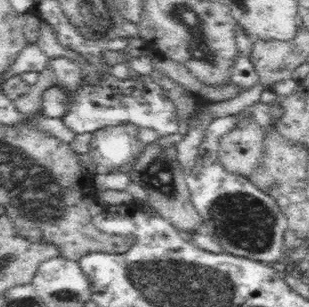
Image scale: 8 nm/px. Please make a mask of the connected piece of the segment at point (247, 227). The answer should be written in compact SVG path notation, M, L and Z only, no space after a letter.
M242 113L214 118L205 125L199 148L199 164L185 175L190 201L203 219L208 233L229 254L272 264L281 259L284 231L288 229L286 215L276 201L242 175L228 174L218 160L221 138L238 127Z

